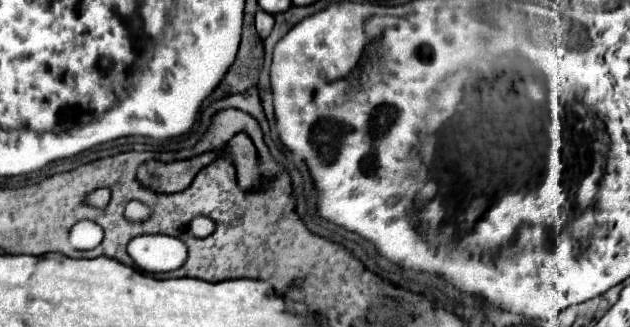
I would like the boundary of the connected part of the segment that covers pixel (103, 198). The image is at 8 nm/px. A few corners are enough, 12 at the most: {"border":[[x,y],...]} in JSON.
{"border":[[107,188],[95,190],[87,196],[87,204],[101,208],[109,202]]}

